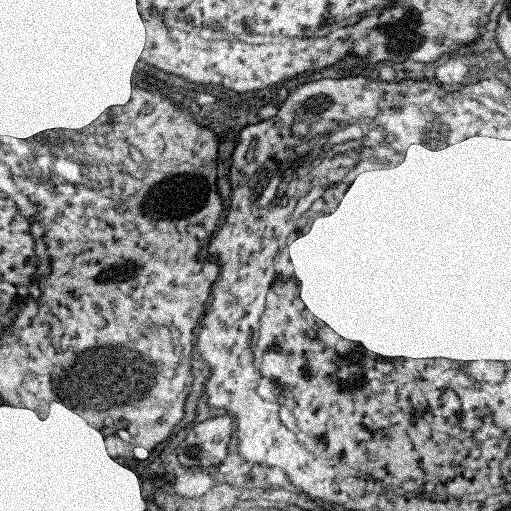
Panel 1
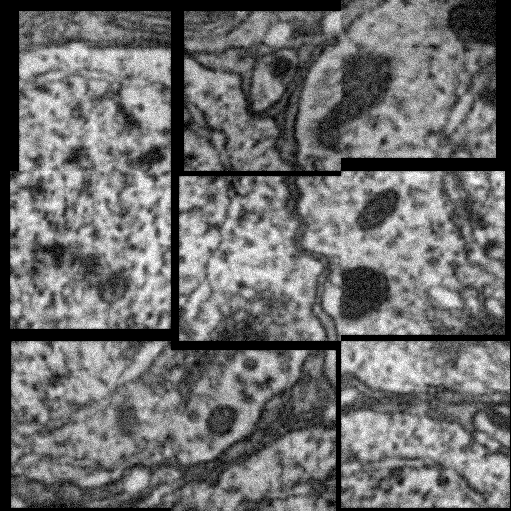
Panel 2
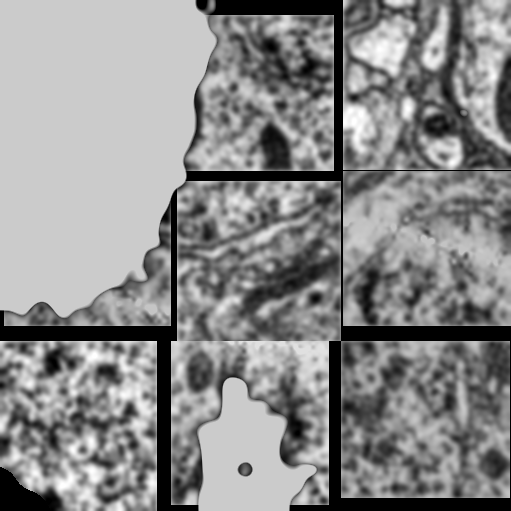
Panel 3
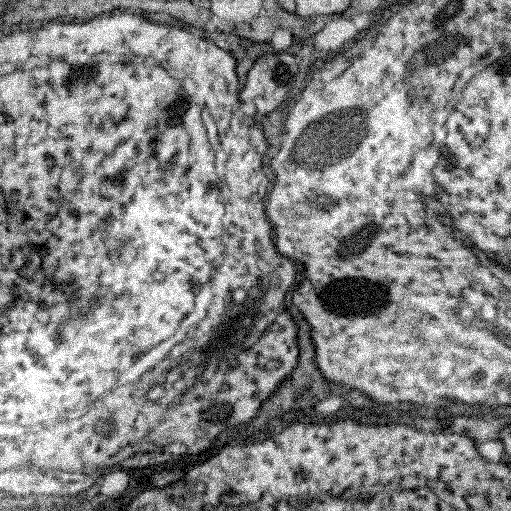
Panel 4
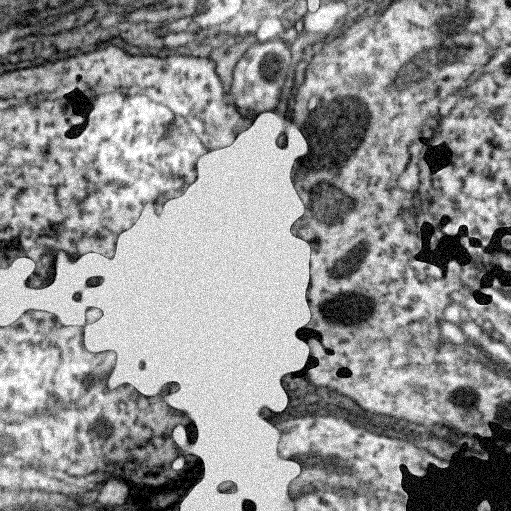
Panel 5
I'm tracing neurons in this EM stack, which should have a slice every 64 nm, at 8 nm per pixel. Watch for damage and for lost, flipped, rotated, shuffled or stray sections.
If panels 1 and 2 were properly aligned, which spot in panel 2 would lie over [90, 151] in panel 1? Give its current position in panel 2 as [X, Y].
[439, 317]

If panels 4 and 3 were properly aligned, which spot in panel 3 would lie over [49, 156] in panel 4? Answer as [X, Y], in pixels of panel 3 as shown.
[56, 366]

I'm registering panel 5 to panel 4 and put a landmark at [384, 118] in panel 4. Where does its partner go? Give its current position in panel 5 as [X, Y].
[392, 105]

